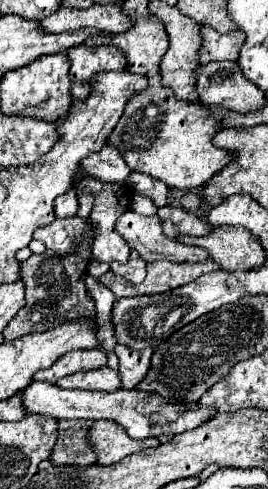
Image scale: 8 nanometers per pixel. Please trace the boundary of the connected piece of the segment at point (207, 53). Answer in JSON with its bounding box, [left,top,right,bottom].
[200,26,246,64]

